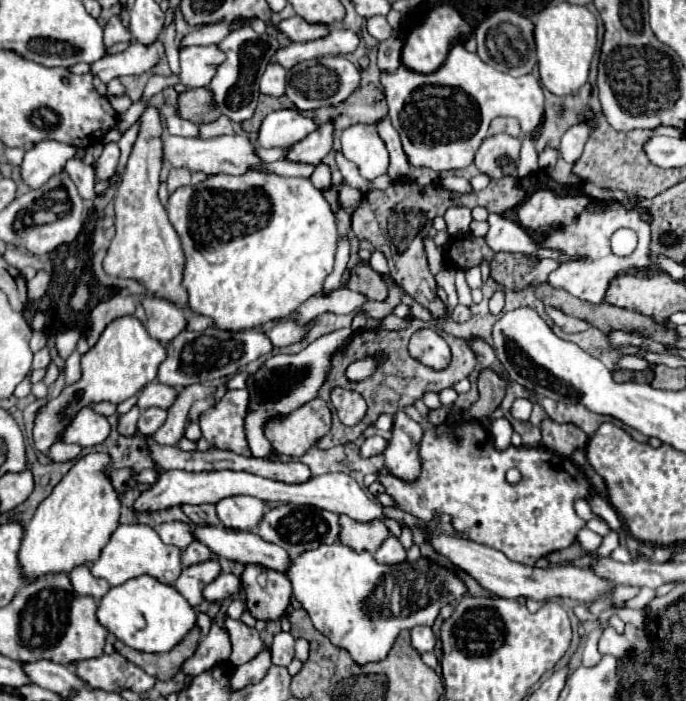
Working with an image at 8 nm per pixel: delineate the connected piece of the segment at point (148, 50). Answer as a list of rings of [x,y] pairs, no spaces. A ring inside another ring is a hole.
[[[133,42],[129,50],[113,56],[105,56],[103,60],[97,60],[91,64],[91,74],[99,76],[103,82],[111,82],[113,78],[125,76],[125,74],[145,74],[159,62],[159,48],[163,44],[155,42],[151,46],[143,46],[139,42]]]

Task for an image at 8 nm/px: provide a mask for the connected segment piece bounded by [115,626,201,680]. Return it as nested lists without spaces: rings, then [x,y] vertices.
[[[195,626],[173,650],[163,652],[163,654],[139,652],[139,650],[125,646],[119,640],[115,642],[115,650],[123,654],[127,660],[131,660],[133,664],[137,664],[139,668],[143,668],[147,674],[155,676],[157,680],[171,680],[179,672],[181,664],[193,656],[199,640],[201,640],[201,632],[199,632],[199,626]]]

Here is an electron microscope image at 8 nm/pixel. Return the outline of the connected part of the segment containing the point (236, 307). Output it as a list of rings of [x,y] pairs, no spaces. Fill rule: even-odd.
[[[247,172],[243,176],[231,176],[231,174],[213,174],[207,176],[207,180],[203,180],[201,184],[193,186],[181,186],[177,188],[167,202],[167,214],[169,220],[173,224],[173,228],[177,230],[181,244],[183,244],[183,252],[187,258],[185,264],[185,274],[183,274],[183,286],[189,294],[189,308],[195,314],[203,314],[215,320],[217,328],[221,330],[243,330],[243,328],[255,328],[267,320],[273,318],[287,318],[299,304],[303,304],[305,300],[309,300],[311,296],[319,294],[323,288],[323,280],[327,278],[329,272],[333,272],[333,262],[335,262],[335,252],[337,252],[337,244],[339,244],[339,232],[337,232],[337,222],[335,222],[335,214],[331,210],[331,206],[327,204],[325,196],[321,190],[317,190],[309,178],[287,178],[287,176],[279,176],[279,174],[267,174],[267,172]]]

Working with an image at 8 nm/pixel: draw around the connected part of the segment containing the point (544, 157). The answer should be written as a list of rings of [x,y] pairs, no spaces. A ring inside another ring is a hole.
[[[545,146],[545,150],[539,154],[539,168],[541,170],[553,168],[555,162],[557,162],[557,158],[559,158],[559,152],[555,148],[551,148],[551,146]]]

